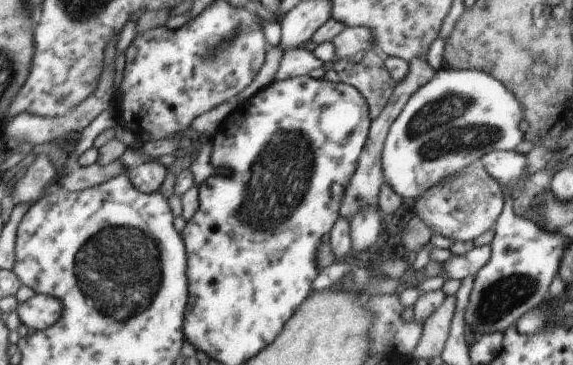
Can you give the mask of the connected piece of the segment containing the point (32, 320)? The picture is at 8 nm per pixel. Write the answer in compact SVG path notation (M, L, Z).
M42 293L21 303L18 314L28 328L44 331L61 322L65 316L65 304L57 296Z

